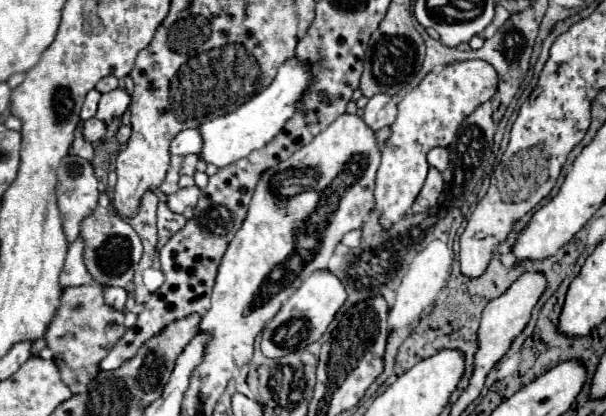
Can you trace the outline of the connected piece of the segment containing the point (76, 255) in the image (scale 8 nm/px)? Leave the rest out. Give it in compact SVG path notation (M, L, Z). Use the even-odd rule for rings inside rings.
M78 237L78 239L76 239L74 243L70 243L70 247L68 247L64 271L62 271L62 275L60 275L60 285L62 285L62 287L76 287L76 285L94 283L92 275L86 271L82 251L84 251L84 241L82 241L82 237Z

